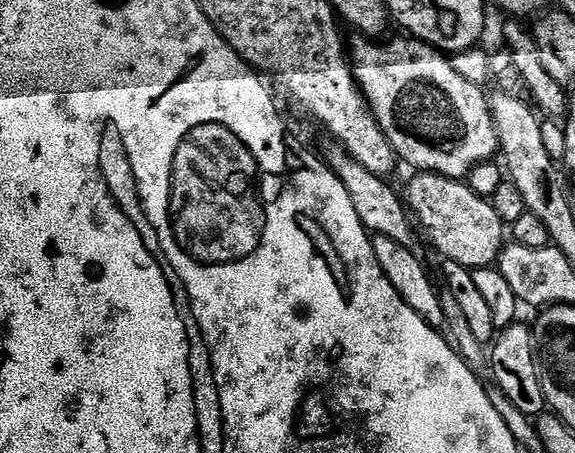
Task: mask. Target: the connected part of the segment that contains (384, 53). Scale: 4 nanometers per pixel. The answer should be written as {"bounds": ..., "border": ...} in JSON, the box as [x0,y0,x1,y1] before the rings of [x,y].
{"bounds":[350,38,500,180],"border":[[[356,38],[350,44],[352,77],[403,163],[454,180],[467,177],[477,164],[491,161],[500,146],[488,109],[489,97],[483,87],[462,78],[441,49],[415,38],[403,39],[384,45],[372,38]]]}

